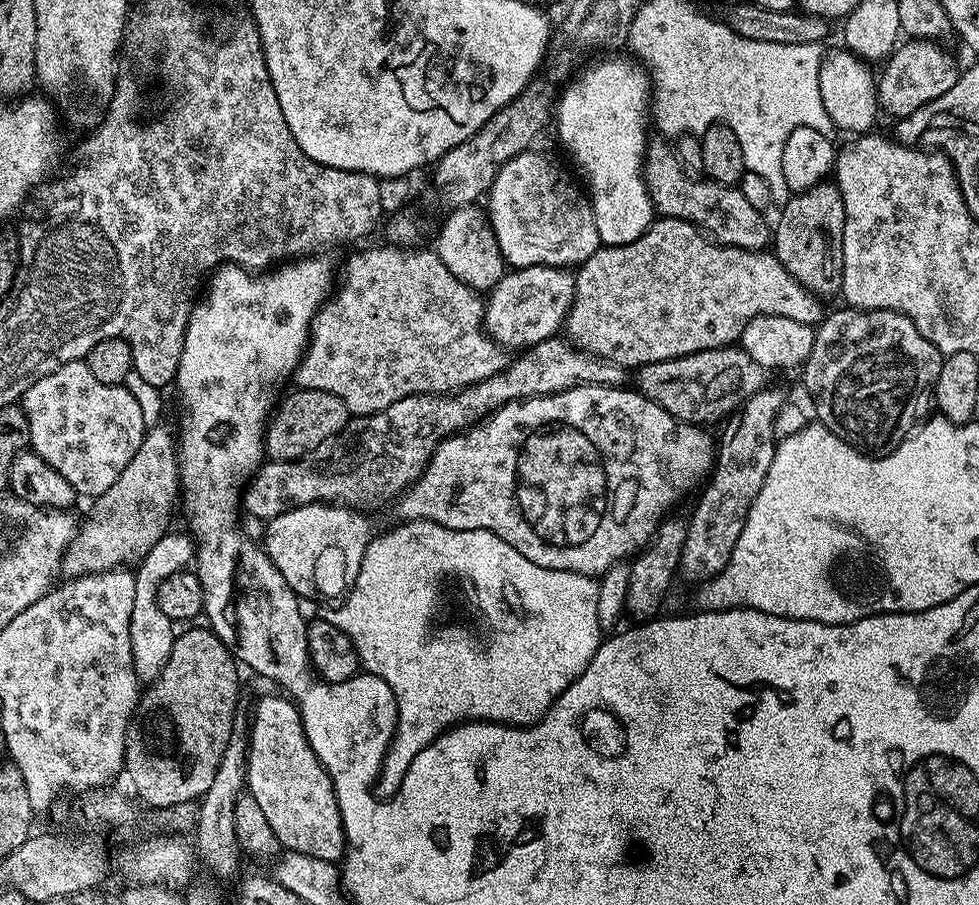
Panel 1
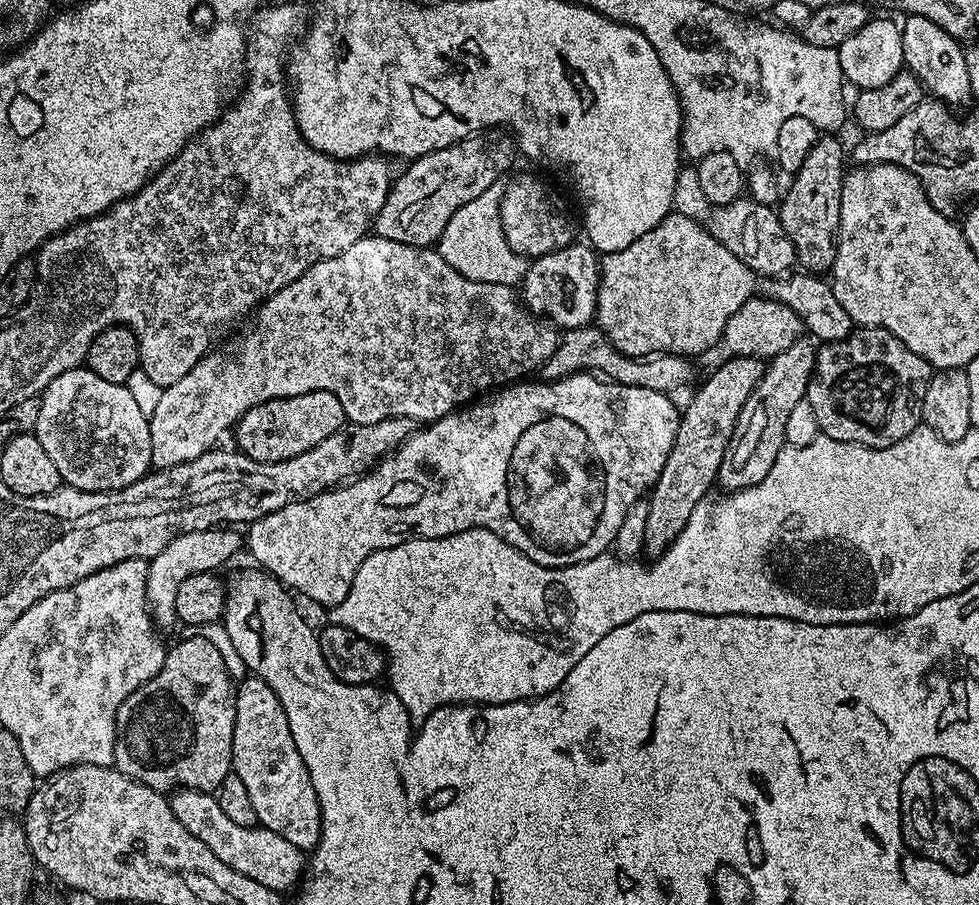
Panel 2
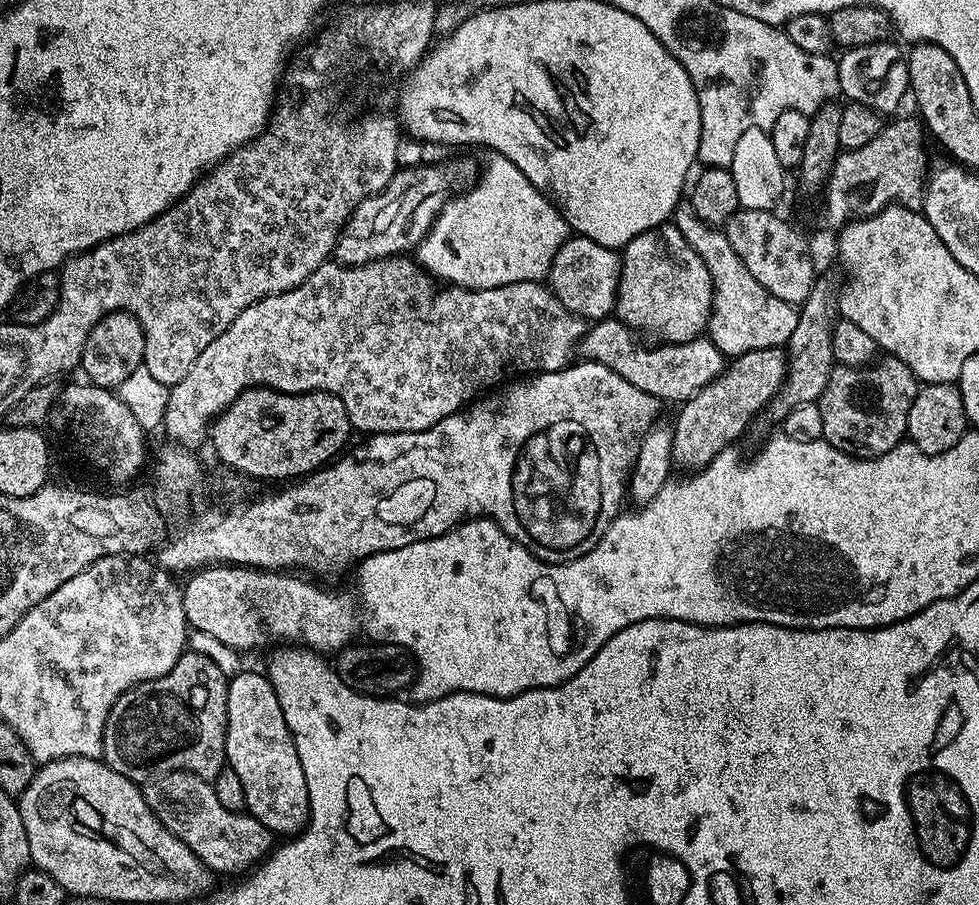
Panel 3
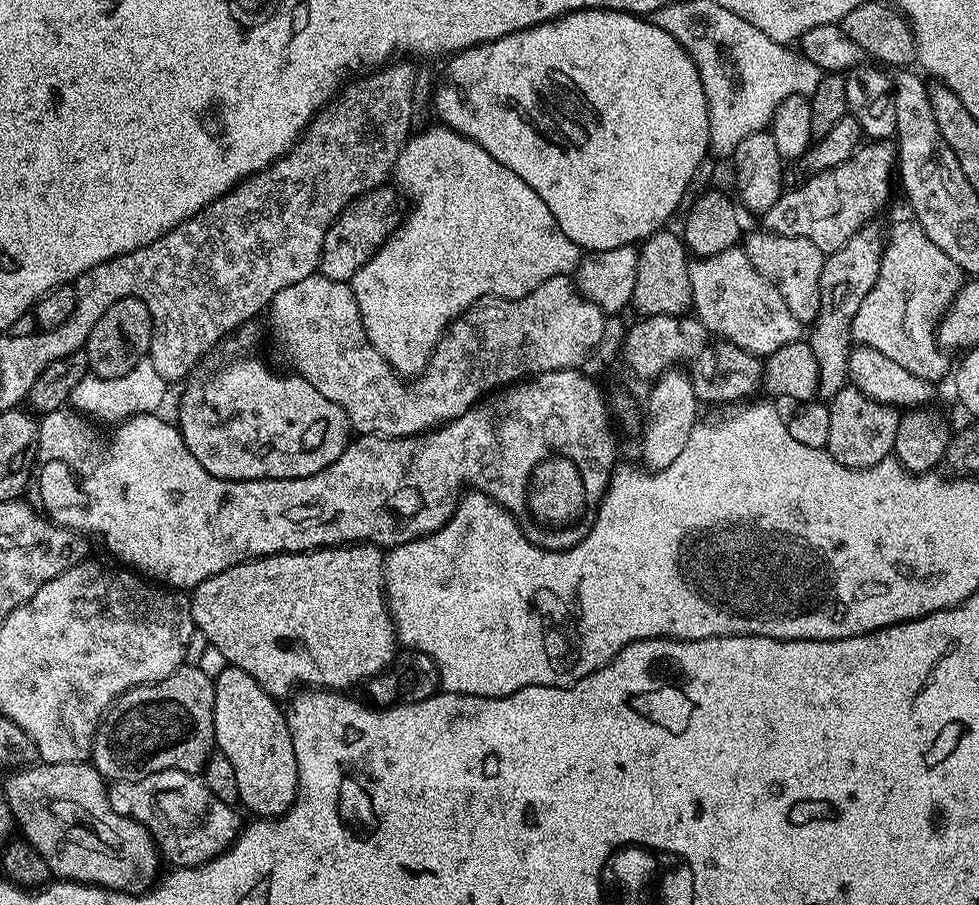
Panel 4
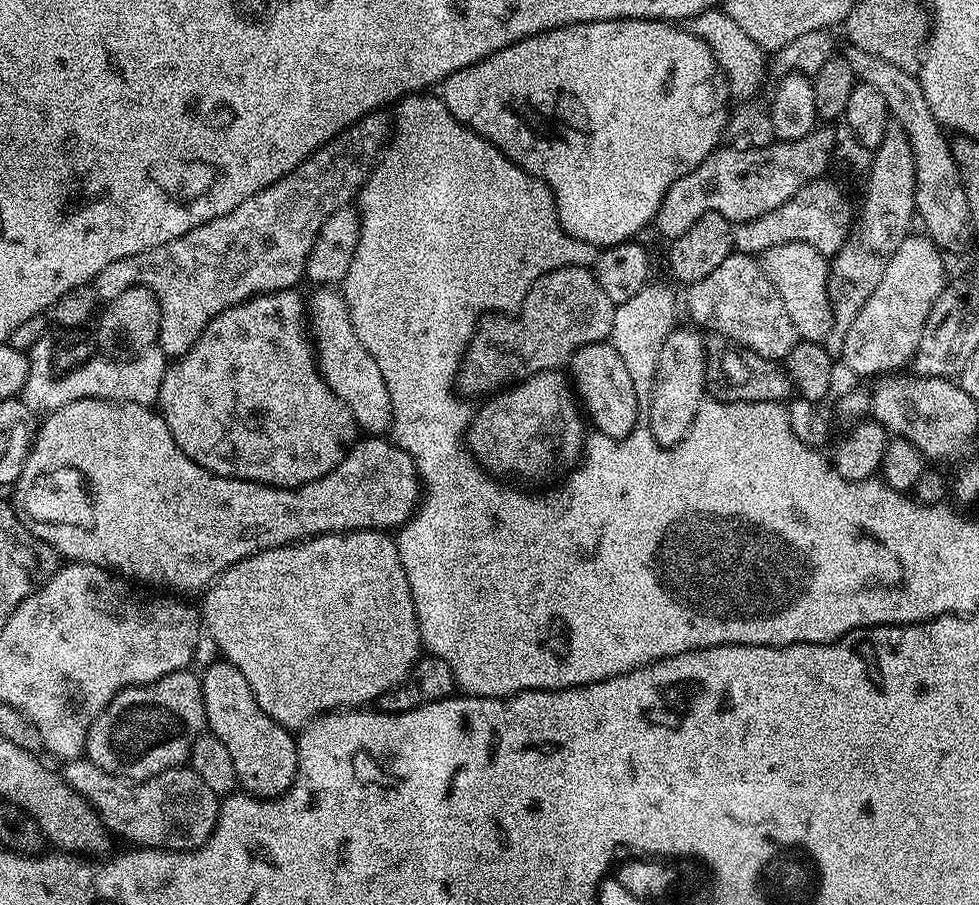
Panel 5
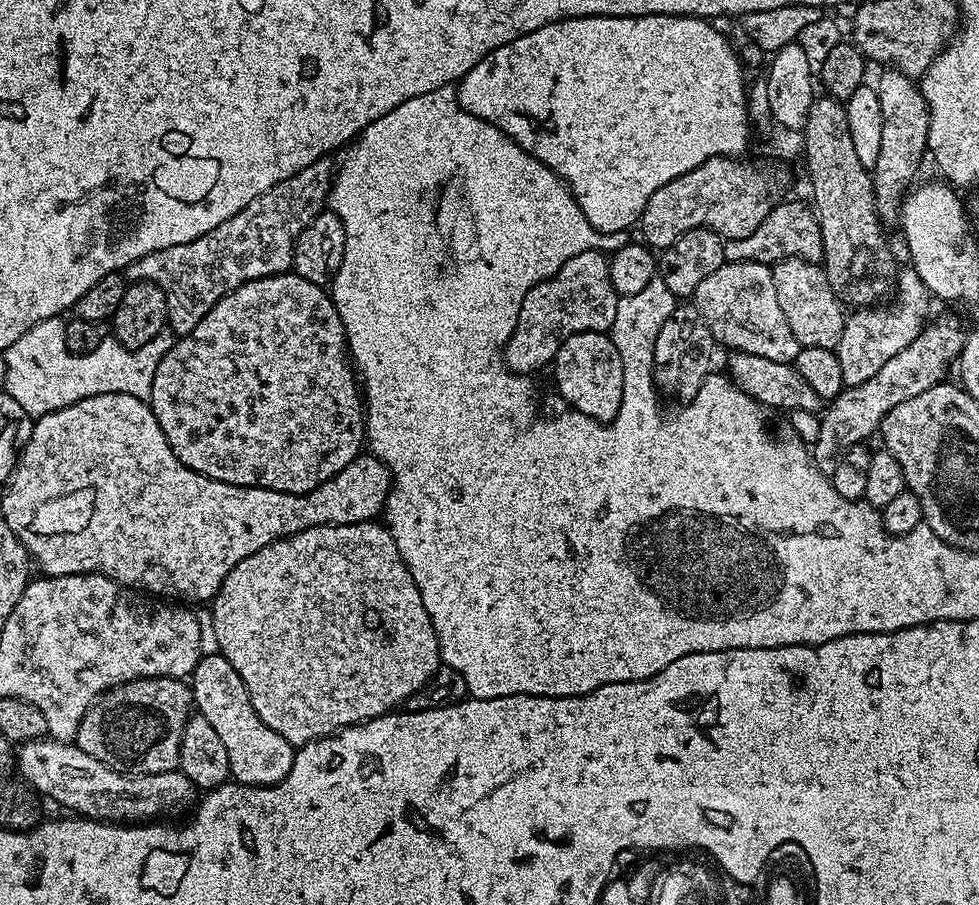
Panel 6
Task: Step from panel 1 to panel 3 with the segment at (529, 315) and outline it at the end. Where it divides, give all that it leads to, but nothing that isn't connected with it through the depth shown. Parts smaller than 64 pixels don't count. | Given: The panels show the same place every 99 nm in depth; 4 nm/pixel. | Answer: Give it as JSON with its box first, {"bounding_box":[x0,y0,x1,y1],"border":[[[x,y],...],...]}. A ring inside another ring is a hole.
{"bounding_box":[546,234,621,322],"border":[[[572,234],[558,250],[546,280],[554,295],[562,302],[562,306],[566,306],[566,310],[581,316],[585,322],[607,320],[616,311],[616,295],[620,285],[620,257],[621,253],[617,249],[607,248],[590,238]]]}

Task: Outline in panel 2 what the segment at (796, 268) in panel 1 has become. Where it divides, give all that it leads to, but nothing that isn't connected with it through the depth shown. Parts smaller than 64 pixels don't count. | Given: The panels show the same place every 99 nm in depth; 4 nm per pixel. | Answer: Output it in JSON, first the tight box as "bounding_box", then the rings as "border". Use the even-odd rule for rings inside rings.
{"bounding_box":[778,134,846,274],"border":[[[824,134],[817,139],[806,162],[802,162],[800,169],[791,177],[792,185],[788,190],[786,188],[778,204],[782,230],[786,230],[794,246],[797,265],[812,274],[827,273],[836,257],[842,186],[846,175],[846,148],[840,145],[840,138],[836,134]]]}

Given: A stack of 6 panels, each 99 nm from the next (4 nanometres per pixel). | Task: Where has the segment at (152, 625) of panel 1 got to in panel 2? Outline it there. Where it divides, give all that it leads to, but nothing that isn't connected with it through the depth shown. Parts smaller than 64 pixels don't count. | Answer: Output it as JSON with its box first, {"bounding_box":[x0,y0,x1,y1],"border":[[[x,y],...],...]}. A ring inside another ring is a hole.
{"bounding_box":[146,526,246,626],"border":[[[217,526],[206,530],[194,530],[190,534],[182,534],[174,538],[157,556],[148,561],[148,573],[146,574],[146,602],[148,612],[152,616],[152,623],[157,626],[177,623],[176,599],[178,598],[178,586],[190,578],[190,574],[202,574],[203,572],[215,573],[231,556],[236,556],[245,547],[246,540],[240,536],[235,527]]]}

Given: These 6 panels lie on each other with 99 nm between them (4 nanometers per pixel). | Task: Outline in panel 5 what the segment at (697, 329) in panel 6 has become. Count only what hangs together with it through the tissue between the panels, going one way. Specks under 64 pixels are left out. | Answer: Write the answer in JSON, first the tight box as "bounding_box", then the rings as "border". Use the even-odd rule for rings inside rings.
{"bounding_box":[646,327,707,448],"border":[[[687,327],[674,328],[661,341],[656,352],[655,378],[648,394],[650,404],[646,406],[646,426],[651,430],[651,436],[664,448],[672,448],[686,436],[706,394],[707,345],[697,329]]]}

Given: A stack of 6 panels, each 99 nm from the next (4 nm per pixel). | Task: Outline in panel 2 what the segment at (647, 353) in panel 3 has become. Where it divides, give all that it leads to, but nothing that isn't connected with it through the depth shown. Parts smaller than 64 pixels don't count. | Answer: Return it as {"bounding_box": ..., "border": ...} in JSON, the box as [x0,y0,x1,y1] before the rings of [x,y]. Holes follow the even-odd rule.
{"bounding_box":[542,326,692,393],"border":[[[595,326],[587,328],[570,328],[561,335],[560,345],[554,350],[554,354],[550,356],[548,361],[544,363],[542,369],[543,379],[551,382],[553,380],[561,380],[567,376],[577,376],[580,372],[595,374],[611,383],[621,384],[622,386],[642,386],[646,390],[658,390],[659,392],[675,393],[675,388],[680,388],[692,376],[691,359],[683,356],[650,356],[647,358],[637,358],[622,354],[611,342],[606,338],[606,334]]]}

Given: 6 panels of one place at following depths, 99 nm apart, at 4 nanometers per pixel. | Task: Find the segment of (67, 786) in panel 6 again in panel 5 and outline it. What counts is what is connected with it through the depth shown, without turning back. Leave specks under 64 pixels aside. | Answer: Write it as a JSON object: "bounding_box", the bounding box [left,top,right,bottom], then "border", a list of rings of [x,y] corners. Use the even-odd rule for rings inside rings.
{"bounding_box":[62,758,221,852],"border":[[[87,758],[67,761],[63,765],[62,775],[65,782],[73,788],[78,794],[82,794],[82,798],[86,798],[86,802],[100,815],[100,821],[104,823],[104,827],[108,829],[113,837],[121,836],[124,840],[129,840],[129,845],[139,846],[142,848],[165,848],[171,852],[188,852],[192,848],[200,848],[210,838],[210,834],[216,828],[216,819],[220,813],[221,797],[214,794],[214,790],[210,790],[210,786],[206,786],[206,782],[202,782],[202,778],[198,778],[198,774],[194,774],[191,766],[181,766],[178,768],[167,768],[164,772],[154,774],[145,780],[126,783],[124,777],[115,776],[106,770],[102,770],[98,766],[94,766],[94,762]]]}

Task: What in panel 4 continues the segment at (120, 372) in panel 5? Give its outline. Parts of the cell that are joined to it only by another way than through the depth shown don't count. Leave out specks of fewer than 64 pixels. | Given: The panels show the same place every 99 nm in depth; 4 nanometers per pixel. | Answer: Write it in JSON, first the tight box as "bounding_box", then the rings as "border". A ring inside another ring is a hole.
{"bounding_box":[68,358,170,422],"border":[[[145,358],[140,360],[128,374],[123,374],[120,378],[80,380],[78,386],[74,386],[68,404],[75,411],[81,414],[87,413],[89,417],[95,418],[97,421],[119,422],[128,419],[129,416],[147,416],[159,413],[164,399],[168,396],[168,388],[170,388],[169,381],[164,380],[162,374],[158,374],[158,370],[154,370],[152,359]]]}

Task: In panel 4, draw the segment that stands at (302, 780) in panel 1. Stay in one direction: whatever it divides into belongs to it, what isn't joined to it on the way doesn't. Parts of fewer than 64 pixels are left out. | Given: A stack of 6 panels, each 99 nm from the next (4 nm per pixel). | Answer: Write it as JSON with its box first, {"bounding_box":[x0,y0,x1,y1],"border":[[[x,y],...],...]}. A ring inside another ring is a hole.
{"bounding_box":[214,666,300,818],"border":[[[224,666],[214,676],[214,734],[219,755],[230,758],[234,774],[238,778],[239,803],[245,804],[256,818],[275,818],[284,815],[296,801],[296,791],[300,787],[300,761],[294,754],[292,730],[283,707],[278,705],[277,697],[271,696],[246,670]]]}

